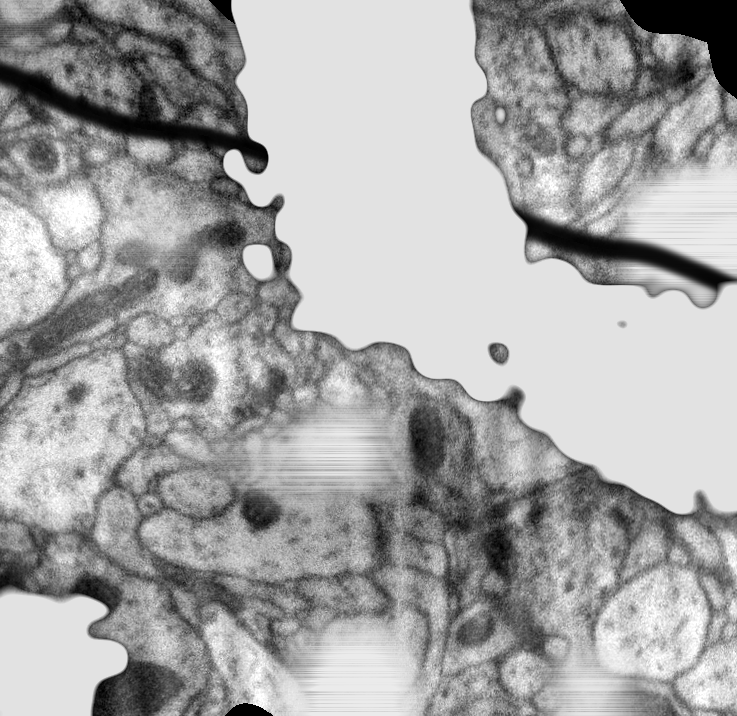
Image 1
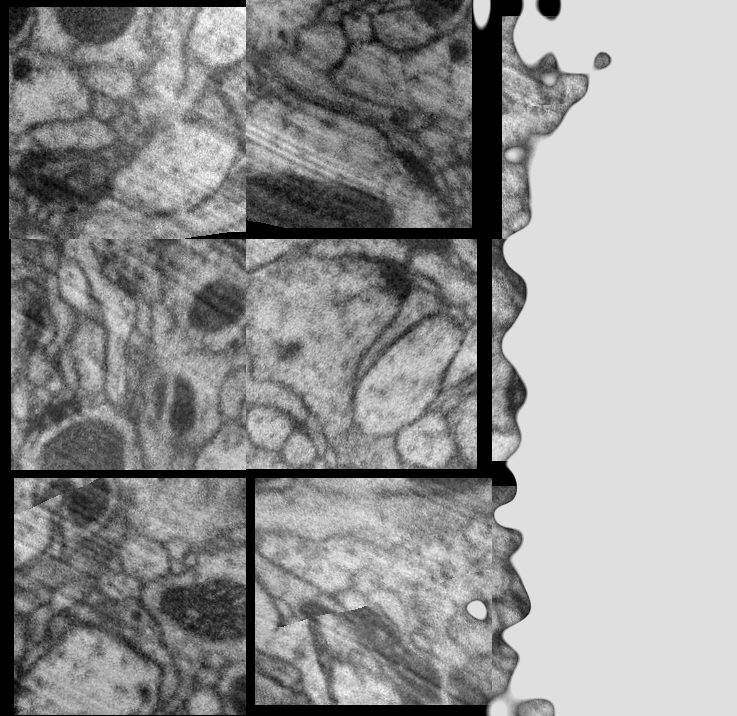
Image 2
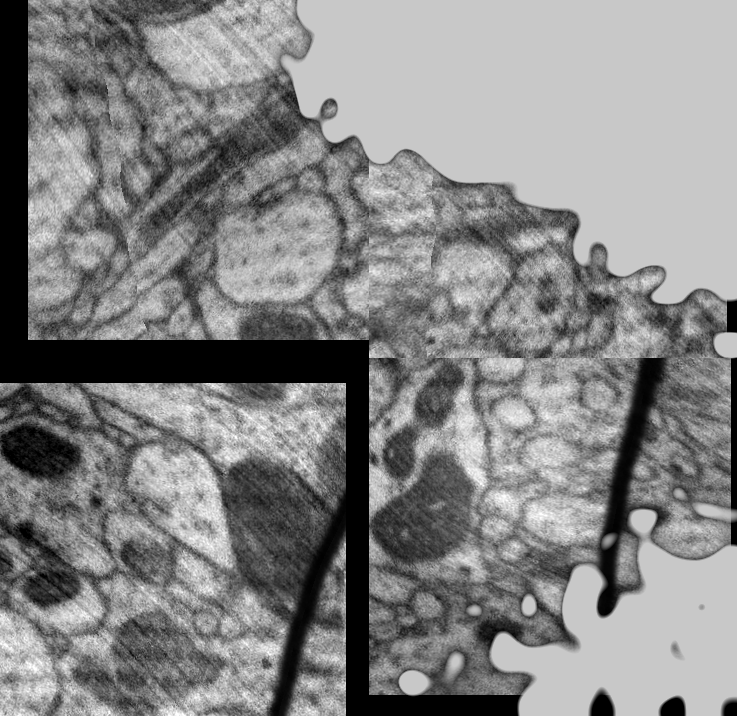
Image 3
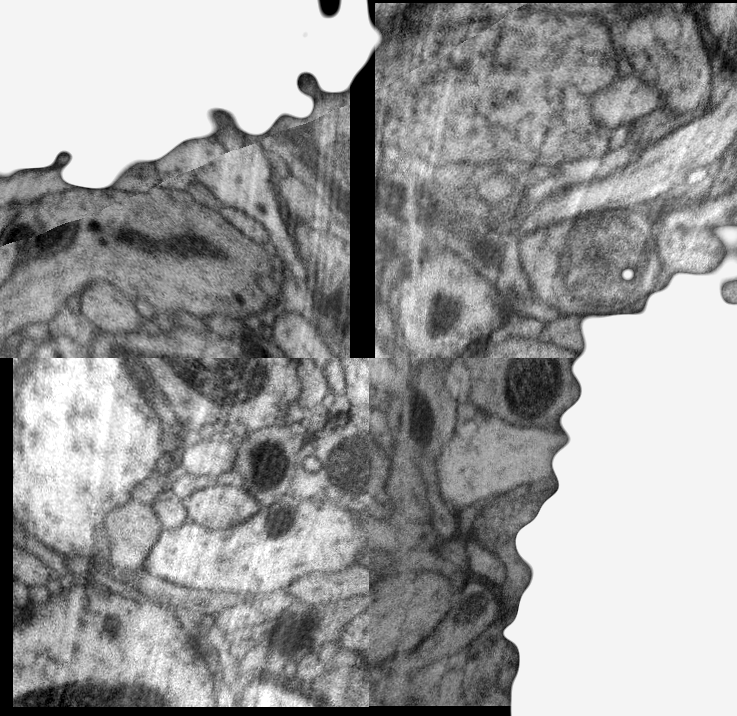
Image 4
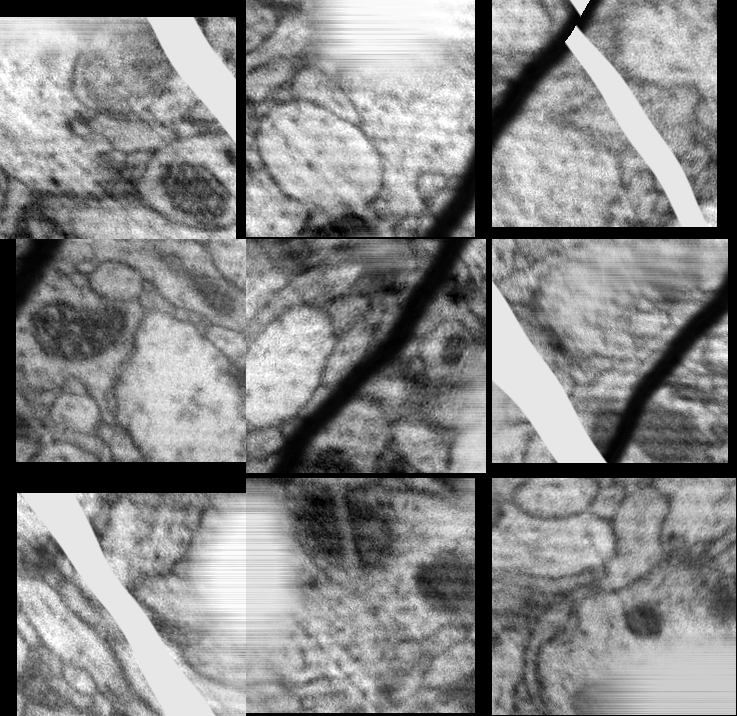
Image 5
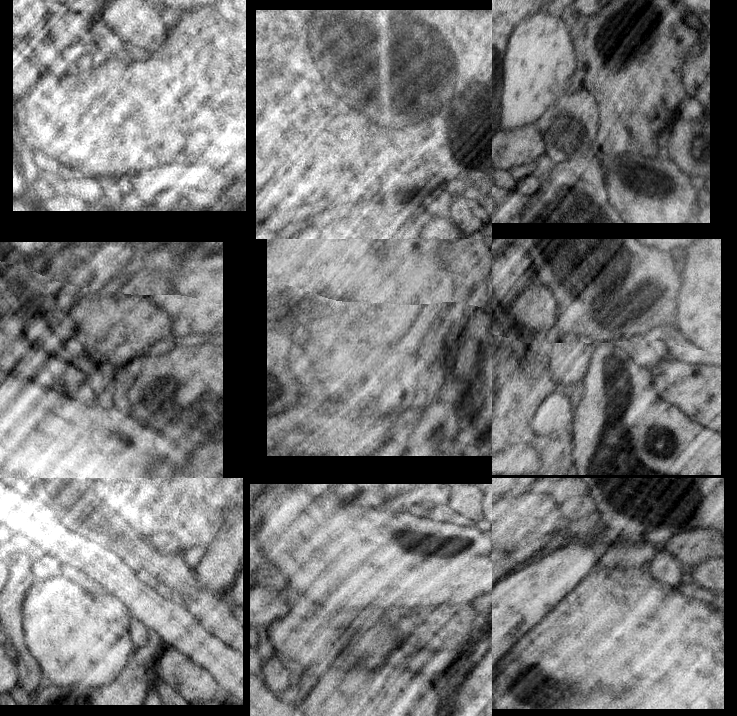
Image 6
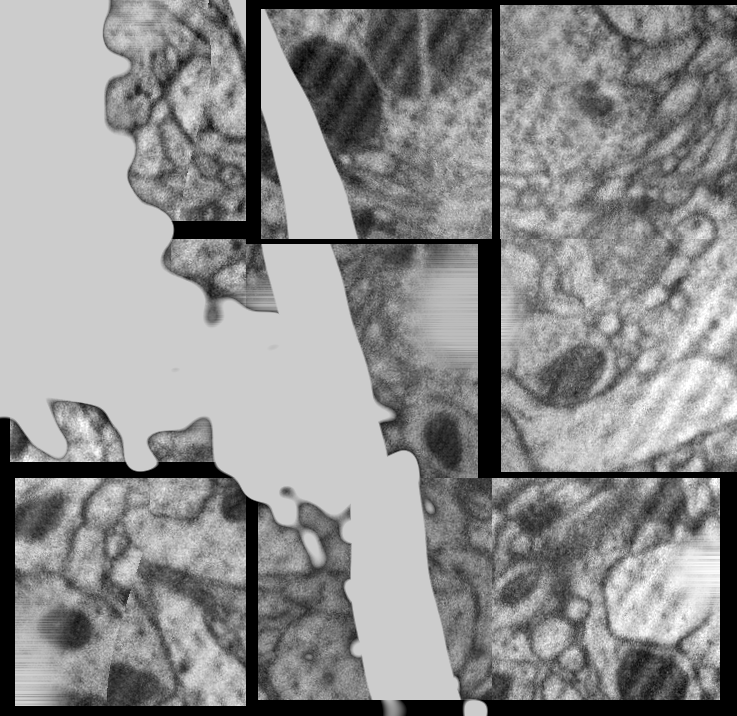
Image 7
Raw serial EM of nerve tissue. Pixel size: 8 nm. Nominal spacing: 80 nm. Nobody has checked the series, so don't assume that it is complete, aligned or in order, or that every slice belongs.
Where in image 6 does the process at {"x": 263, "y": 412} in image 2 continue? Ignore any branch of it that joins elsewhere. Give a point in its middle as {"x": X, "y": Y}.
{"x": 190, "y": 682}

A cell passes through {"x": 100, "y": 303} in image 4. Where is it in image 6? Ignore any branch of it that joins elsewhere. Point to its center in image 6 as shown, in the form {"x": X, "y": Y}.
{"x": 569, "y": 360}

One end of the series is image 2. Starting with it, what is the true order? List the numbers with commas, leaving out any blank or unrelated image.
2, 4, 5, 1, 7, 3, 6

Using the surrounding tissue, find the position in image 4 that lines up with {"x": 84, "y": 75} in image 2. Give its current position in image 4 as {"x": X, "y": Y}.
{"x": 340, "y": 525}

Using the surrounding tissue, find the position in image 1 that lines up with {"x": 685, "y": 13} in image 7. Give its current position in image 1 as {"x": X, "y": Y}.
{"x": 625, "y": 58}

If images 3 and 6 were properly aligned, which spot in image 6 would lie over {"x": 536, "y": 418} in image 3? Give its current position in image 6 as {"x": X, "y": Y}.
{"x": 531, "y": 422}

